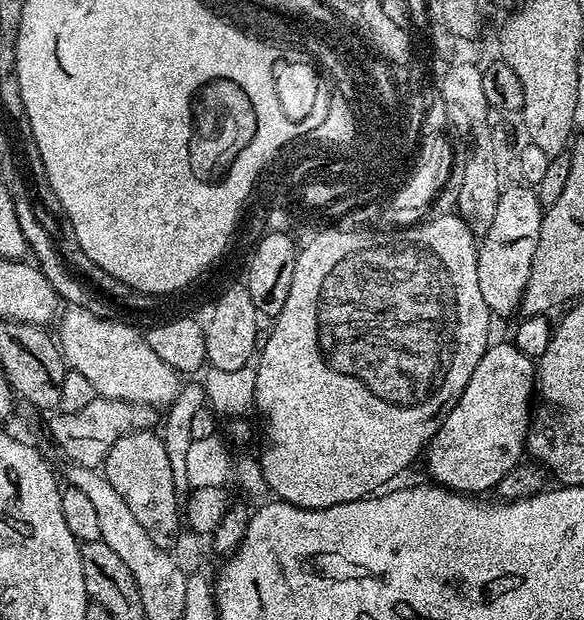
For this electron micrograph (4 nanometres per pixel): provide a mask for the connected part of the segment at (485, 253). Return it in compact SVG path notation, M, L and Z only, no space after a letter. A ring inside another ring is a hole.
M527 185L519 186L505 186L501 190L494 221L479 240L476 253L478 289L482 289L482 301L486 301L488 310L496 317L508 315L521 306L544 215L540 198L537 197L535 190Z

